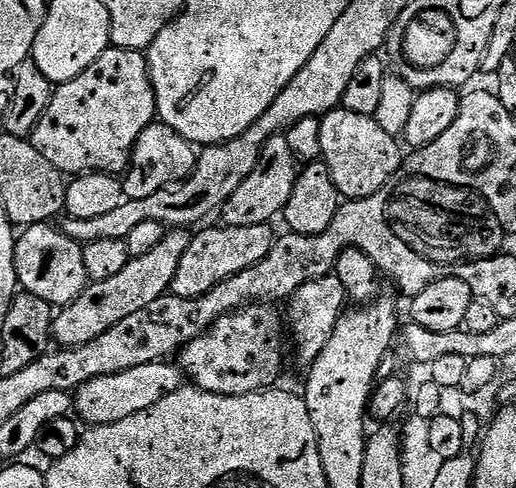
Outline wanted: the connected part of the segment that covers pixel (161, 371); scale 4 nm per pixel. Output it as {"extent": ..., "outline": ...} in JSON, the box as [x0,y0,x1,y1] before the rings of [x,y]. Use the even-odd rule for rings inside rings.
{"extent":[73,361,185,428],"outline":[[[160,361],[149,365],[137,365],[137,369],[125,369],[125,373],[93,377],[93,381],[82,383],[73,392],[73,411],[84,424],[87,422],[88,428],[113,425],[117,421],[125,421],[125,417],[133,417],[133,413],[141,413],[141,409],[149,409],[149,405],[157,405],[161,397],[177,393],[177,389],[184,386],[184,383],[185,376],[174,362]]]}

